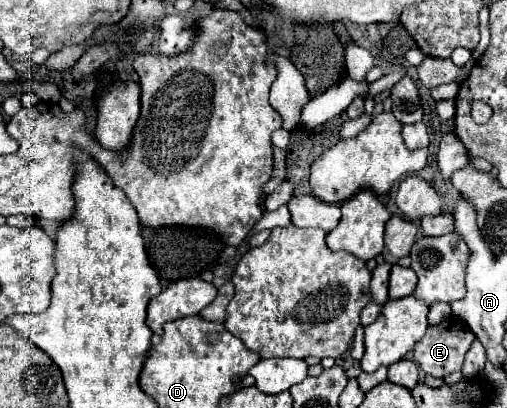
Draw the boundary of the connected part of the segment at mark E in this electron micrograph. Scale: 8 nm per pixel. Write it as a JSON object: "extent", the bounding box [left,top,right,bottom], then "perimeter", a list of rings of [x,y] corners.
{"extent":[414,319,474,377],"perimeter":[[[444,319],[438,325],[430,325],[426,335],[416,343],[414,359],[424,373],[434,375],[434,377],[446,377],[448,373],[460,371],[464,355],[470,349],[472,339],[474,339],[474,335],[464,323],[460,323],[458,319]]]}

